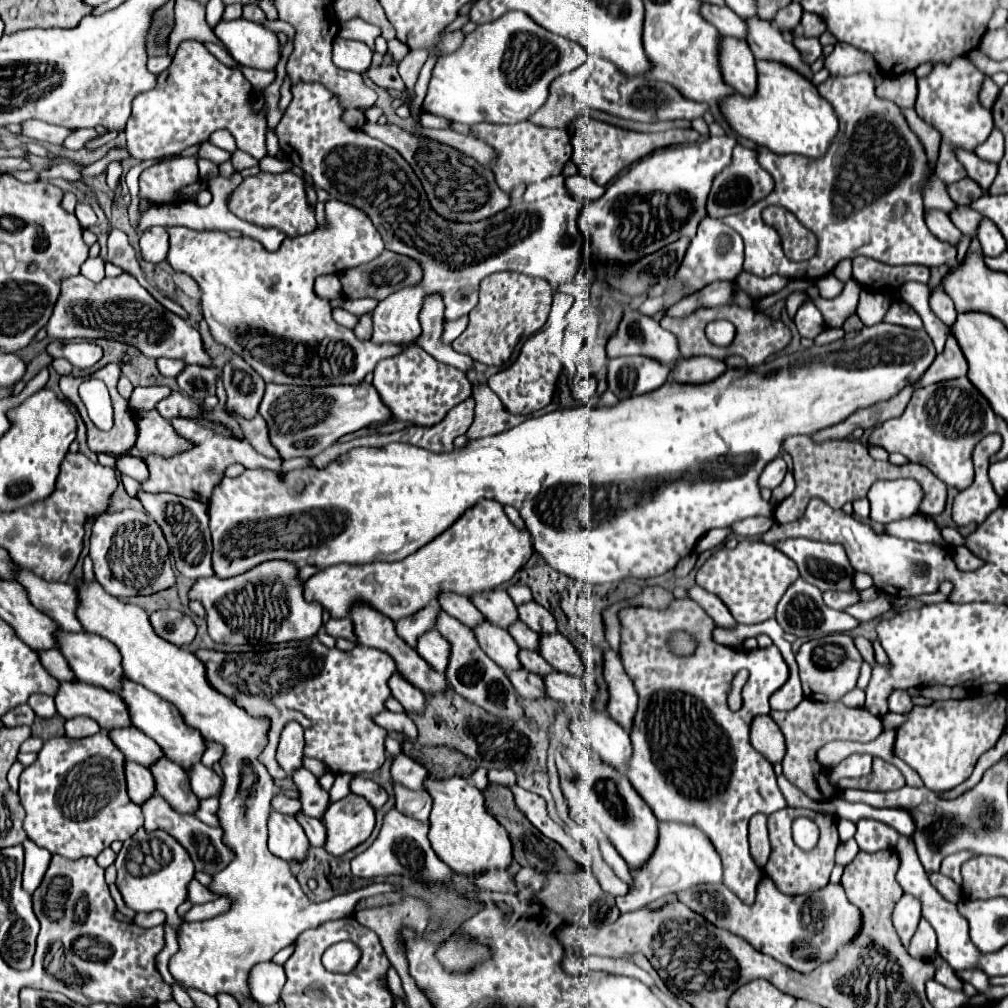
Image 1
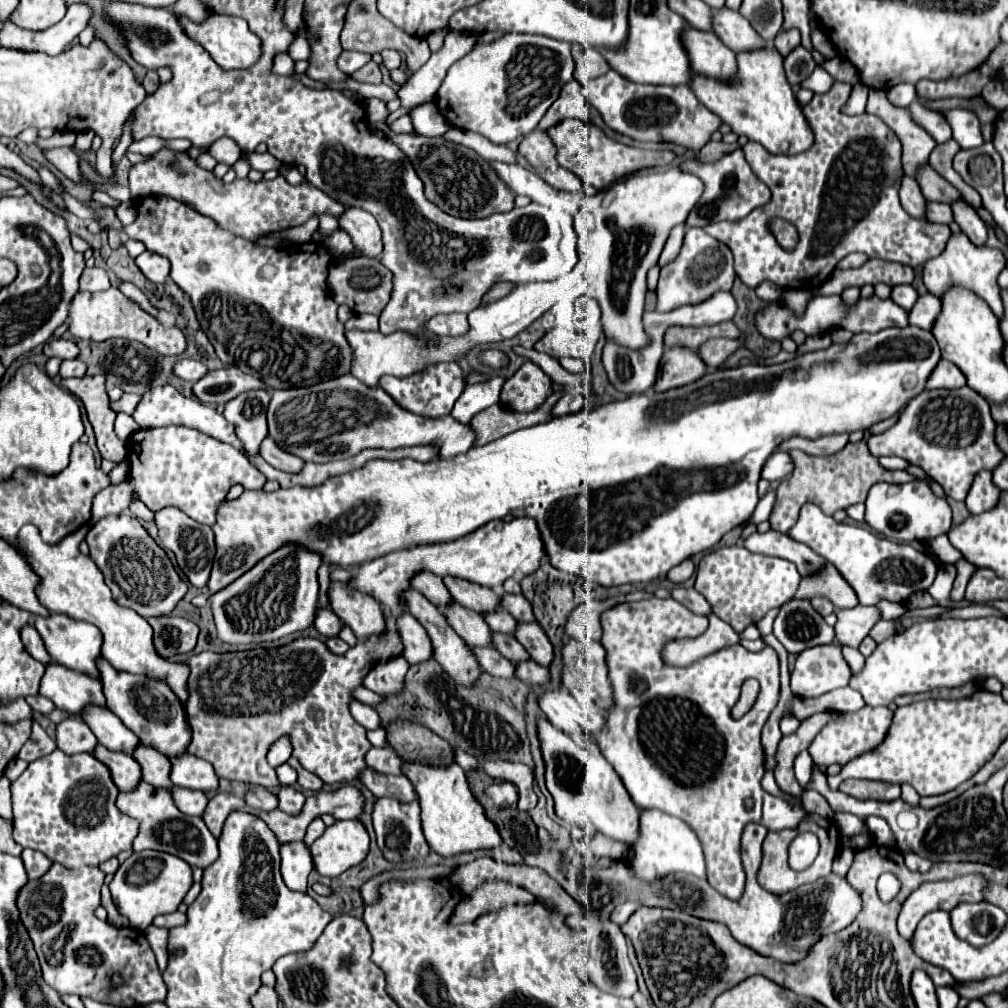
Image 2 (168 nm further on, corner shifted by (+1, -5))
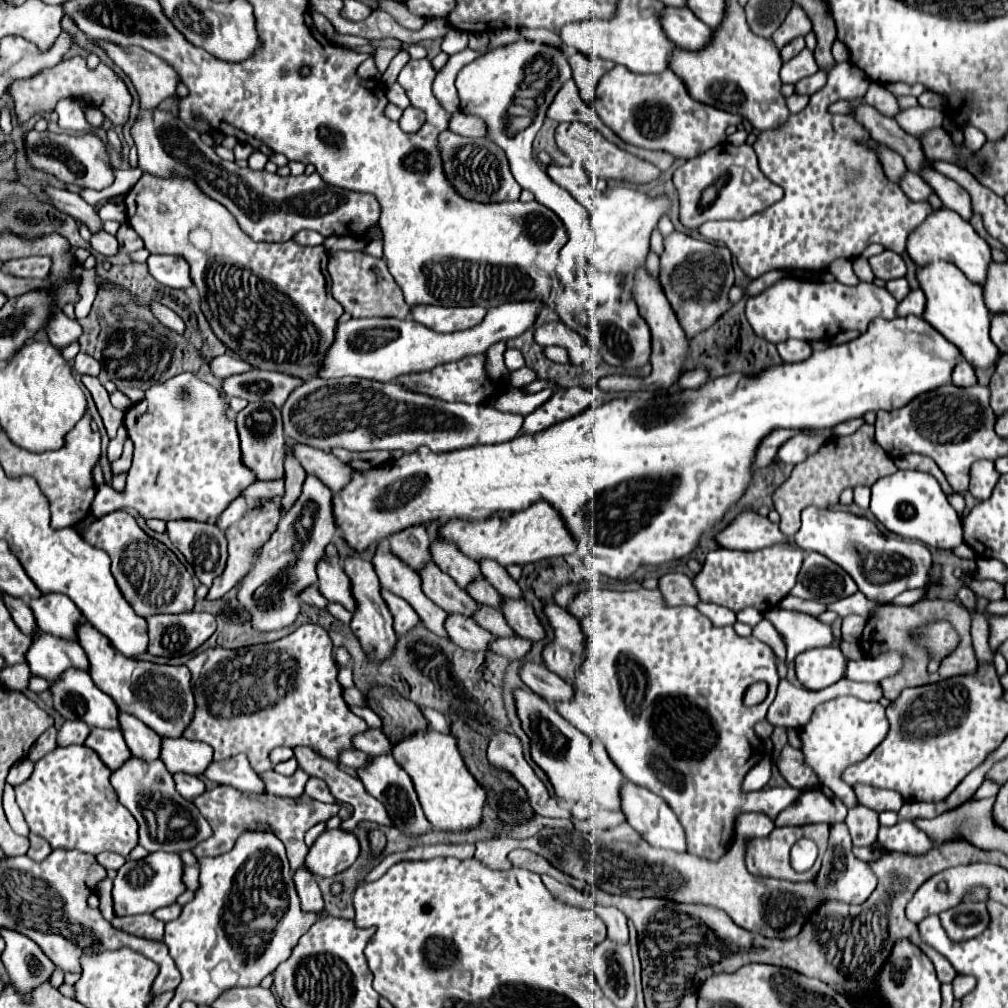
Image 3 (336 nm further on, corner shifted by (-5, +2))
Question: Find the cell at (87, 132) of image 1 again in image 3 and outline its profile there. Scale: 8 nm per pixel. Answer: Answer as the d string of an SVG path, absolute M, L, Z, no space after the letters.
M28 130L24 134L24 154L26 162L34 170L42 170L46 174L56 176L64 184L74 184L74 186L86 186L92 190L102 190L108 188L114 182L114 172L110 164L110 154L106 148L106 142L92 134L54 134L50 130L38 132L38 130Z

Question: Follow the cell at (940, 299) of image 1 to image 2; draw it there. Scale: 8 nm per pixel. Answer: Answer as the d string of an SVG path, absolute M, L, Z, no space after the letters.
M924 295L918 299L918 303L914 305L914 309L908 313L910 325L916 325L920 329L932 329L934 321L938 319L938 313L942 311L942 303L938 297L934 295Z

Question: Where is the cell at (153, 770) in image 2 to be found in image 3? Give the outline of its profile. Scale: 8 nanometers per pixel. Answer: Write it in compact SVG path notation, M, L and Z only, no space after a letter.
M120 710L120 730L124 734L126 744L130 746L130 752L138 758L144 758L148 762L160 758L160 736L144 726L136 716Z

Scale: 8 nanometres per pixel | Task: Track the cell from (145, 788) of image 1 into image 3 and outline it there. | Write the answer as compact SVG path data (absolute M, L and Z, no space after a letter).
M92 728L84 744L88 748L92 748L110 770L120 768L130 758L130 750L128 750L120 730L96 730L96 728Z

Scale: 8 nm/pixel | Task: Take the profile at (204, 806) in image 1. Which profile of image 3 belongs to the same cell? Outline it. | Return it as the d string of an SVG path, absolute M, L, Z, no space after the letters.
M174 774L174 782L176 782L176 790L184 796L184 798L196 798L198 794L202 794L204 782L198 776L190 776L190 774Z

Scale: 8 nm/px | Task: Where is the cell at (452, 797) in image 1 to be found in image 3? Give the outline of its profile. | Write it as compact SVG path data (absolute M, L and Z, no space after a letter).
M426 728L418 734L406 736L398 744L392 744L392 756L412 778L424 814L434 828L458 832L474 828L482 822L486 794L464 766L456 740L450 734L440 734L432 728Z

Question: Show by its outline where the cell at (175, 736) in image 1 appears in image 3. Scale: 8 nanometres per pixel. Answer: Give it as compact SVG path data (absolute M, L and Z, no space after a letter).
M80 622L80 646L88 654L94 684L114 698L116 706L124 712L134 714L146 726L150 726L158 736L178 738L184 732L184 726L192 720L194 714L194 696L190 686L190 670L186 666L158 666L152 662L140 662L120 654L104 634L100 634L90 622Z

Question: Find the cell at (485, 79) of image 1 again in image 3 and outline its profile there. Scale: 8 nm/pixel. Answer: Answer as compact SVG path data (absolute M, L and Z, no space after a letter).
M518 40L514 44L494 48L488 54L464 66L456 78L456 88L460 94L462 112L480 116L488 124L488 138L506 152L516 182L524 190L530 190L536 202L556 212L556 216L564 222L568 232L568 242L562 254L584 256L586 246L590 244L588 242L590 220L586 208L578 204L564 188L554 184L546 174L546 170L532 156L534 136L546 118L546 110L550 102L554 100L556 92L564 84L560 80L570 80L570 78L572 78L572 70L562 50L538 42Z

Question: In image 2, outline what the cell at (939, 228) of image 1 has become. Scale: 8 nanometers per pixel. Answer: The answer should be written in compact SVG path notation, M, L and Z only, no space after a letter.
M912 177L902 179L900 201L902 201L902 207L906 209L906 213L910 213L910 217L928 221L928 217L926 217L926 199L922 197L920 185Z

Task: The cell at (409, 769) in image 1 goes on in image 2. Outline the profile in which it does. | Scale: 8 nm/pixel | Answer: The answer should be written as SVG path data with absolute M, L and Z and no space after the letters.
M372 747L368 753L366 753L366 763L370 765L370 769L378 771L378 773L386 773L386 775L404 775L402 771L402 759L394 753L392 747L384 747L384 749L378 749L378 747Z

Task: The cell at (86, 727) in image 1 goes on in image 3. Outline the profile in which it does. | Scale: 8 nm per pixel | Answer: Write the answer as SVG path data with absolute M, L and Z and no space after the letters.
M66 720L64 726L58 730L58 746L72 746L72 744L82 744L88 738L90 726L80 722L80 720Z

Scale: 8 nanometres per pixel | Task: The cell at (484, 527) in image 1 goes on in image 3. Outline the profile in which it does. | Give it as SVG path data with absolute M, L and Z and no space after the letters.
M544 500L532 504L526 510L512 512L510 516L492 516L492 518L486 518L484 522L464 522L464 518L458 518L458 520L446 522L440 528L440 534L446 540L452 540L472 560L478 562L482 558L492 558L502 566L508 566L508 564L522 566L528 562L538 562L542 558L566 556L576 552L576 540L566 528L562 516L552 504Z

